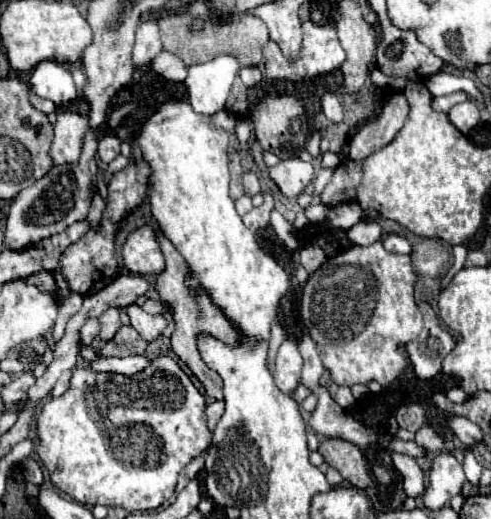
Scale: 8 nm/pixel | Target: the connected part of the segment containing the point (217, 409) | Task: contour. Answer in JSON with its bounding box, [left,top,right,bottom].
[205,401,225,431]

